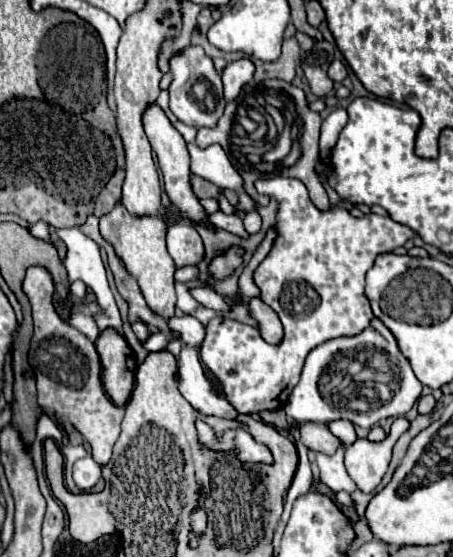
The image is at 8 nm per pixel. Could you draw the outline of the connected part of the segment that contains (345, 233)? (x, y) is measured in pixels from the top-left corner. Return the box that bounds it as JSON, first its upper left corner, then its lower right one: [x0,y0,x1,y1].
[200,176,414,414]

